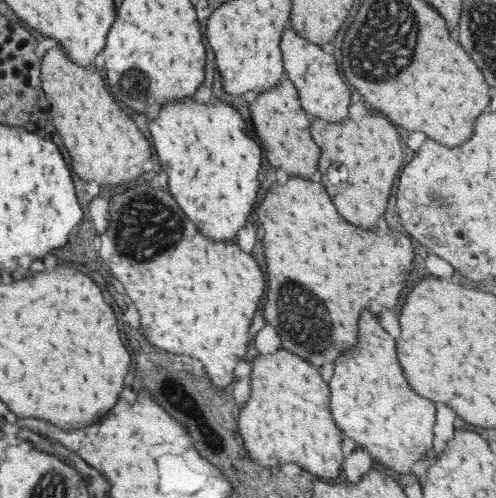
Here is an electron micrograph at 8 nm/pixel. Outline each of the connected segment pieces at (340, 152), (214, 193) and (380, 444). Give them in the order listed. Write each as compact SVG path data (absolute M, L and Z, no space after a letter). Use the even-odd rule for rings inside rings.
M366 116L358 122L346 120L342 124L312 120L310 132L322 150L318 166L318 170L322 170L322 184L326 184L328 194L336 204L338 212L342 214L344 220L352 222L354 226L374 228L378 218L386 212L392 184L400 174L404 162L404 150L400 146L398 130L392 126L392 122L388 122L382 116ZM336 164L346 166L348 178L344 180L344 184L330 184L328 178L324 178L328 170Z
M186 98L182 102L166 104L158 118L150 124L150 134L154 142L156 156L160 158L162 168L170 178L170 194L178 202L178 206L204 230L204 236L212 240L232 242L236 232L246 226L248 216L256 204L260 182L260 166L262 166L262 150L260 146L248 136L246 122L242 120L240 112L230 104L196 104L194 100Z
M362 312L360 316L360 336L358 336L358 344L352 350L346 350L334 364L334 376L330 380L330 406L332 406L332 418L336 420L336 426L348 436L352 438L358 446L362 446L364 450L370 452L370 456L398 472L398 474L408 474L410 466L422 458L422 454L426 454L432 448L432 440L434 440L434 404L426 398L416 396L404 374L402 368L398 364L396 358L396 342L392 340L392 336L378 324L378 320L370 314L370 312Z

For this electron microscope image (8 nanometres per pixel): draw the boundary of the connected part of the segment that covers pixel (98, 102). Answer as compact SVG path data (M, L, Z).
M59 44L50 48L41 60L41 83L49 102L48 117L68 150L76 174L104 188L128 186L142 176L152 150L138 126L114 102L104 82L100 70L94 66L78 66Z

